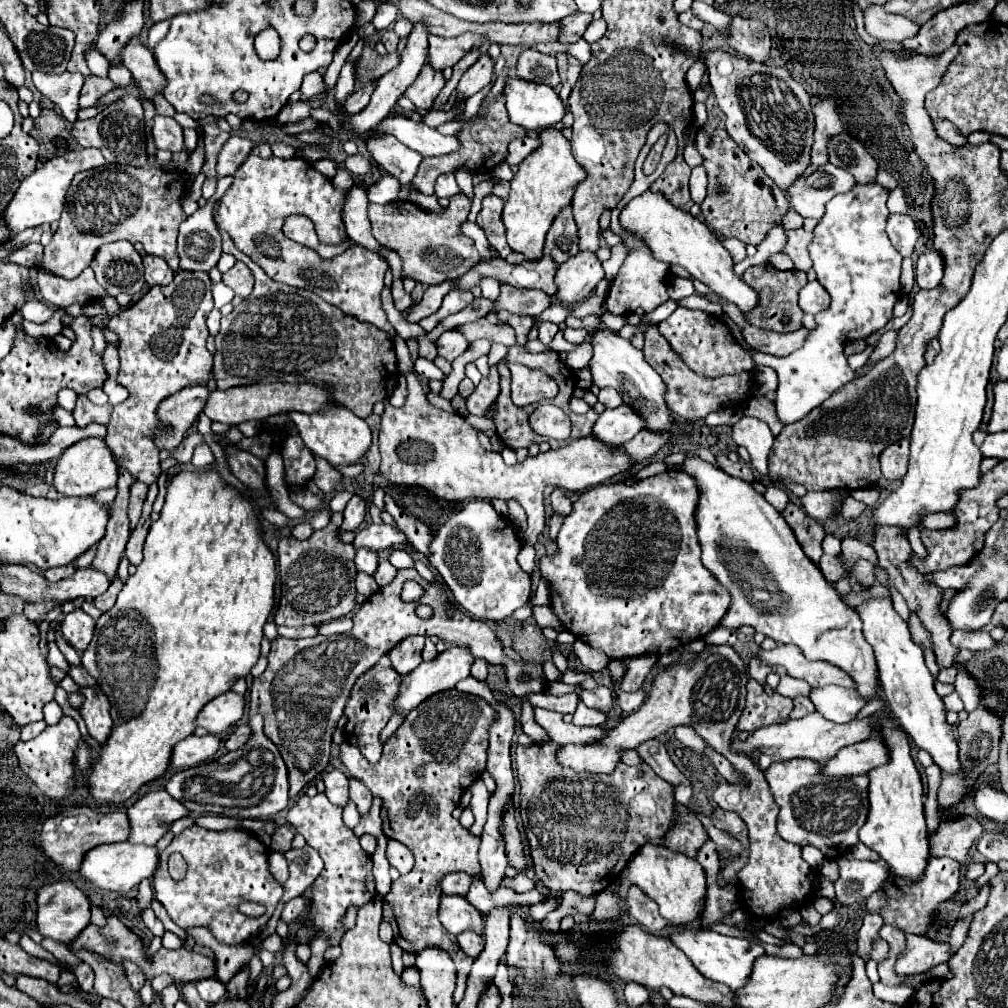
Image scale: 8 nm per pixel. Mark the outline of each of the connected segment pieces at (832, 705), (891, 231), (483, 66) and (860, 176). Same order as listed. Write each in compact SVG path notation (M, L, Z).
M842 686L814 688L810 694L810 700L814 702L816 710L822 716L838 724L854 720L858 710L862 710L862 706L866 704L854 688L842 688Z
M890 214L886 222L886 234L902 256L910 256L914 252L918 232L914 220L908 214Z
M482 54L474 62L474 66L464 72L464 76L460 78L460 84L458 84L460 94L456 100L460 104L460 114L454 120L462 120L462 110L464 110L462 100L474 96L476 92L480 92L484 86L488 86L492 82L492 68L494 68L494 60L488 54Z
M840 132L828 146L830 162L850 172L856 184L872 184L878 174L878 162L864 150L864 146L846 132Z

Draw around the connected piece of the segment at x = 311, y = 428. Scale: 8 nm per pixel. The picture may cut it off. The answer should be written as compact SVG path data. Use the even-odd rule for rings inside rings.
M332 408L330 412L316 412L316 414L302 414L302 412L290 412L292 422L298 426L300 436L306 444L306 448L324 458L330 466L350 466L366 456L366 452L372 446L372 430L370 426L354 416L348 408Z

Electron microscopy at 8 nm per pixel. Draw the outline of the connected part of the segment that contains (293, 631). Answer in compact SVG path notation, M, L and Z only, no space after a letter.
M278 626L278 634L284 638L310 638L316 636L316 626L302 626L302 628L288 628L288 626Z

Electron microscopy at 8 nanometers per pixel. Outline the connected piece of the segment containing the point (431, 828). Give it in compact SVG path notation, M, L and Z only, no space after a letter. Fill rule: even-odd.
M444 690L418 704L394 736L384 744L384 754L378 764L368 764L358 748L344 742L340 760L348 774L358 778L370 792L382 798L382 820L388 838L394 838L410 848L416 864L410 874L398 878L386 894L384 920L392 924L394 942L406 952L420 952L428 946L446 948L458 970L454 1002L462 1000L466 978L472 968L472 958L458 948L456 936L450 934L438 920L440 888L438 880L446 872L466 872L472 878L480 874L478 844L480 836L472 836L452 812L460 804L462 792L480 778L486 768L488 728L494 710L478 696L458 690ZM388 818L388 824L386 824Z

